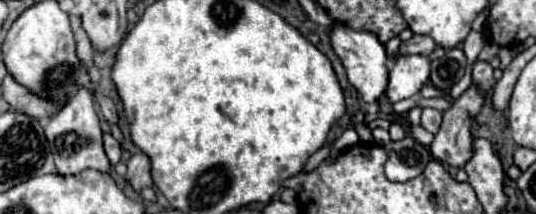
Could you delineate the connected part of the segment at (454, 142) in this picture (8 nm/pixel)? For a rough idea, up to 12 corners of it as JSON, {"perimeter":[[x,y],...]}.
{"perimeter":[[469,87],[447,111],[429,153],[463,167],[471,157],[471,117],[483,105]]}

